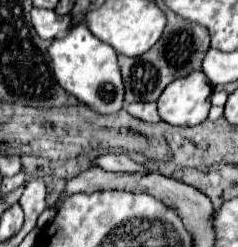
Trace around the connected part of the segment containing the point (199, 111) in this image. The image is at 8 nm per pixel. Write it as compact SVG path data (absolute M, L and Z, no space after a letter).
M202 71L180 77L172 81L156 101L160 119L180 127L200 125L208 117L210 95L212 85Z

